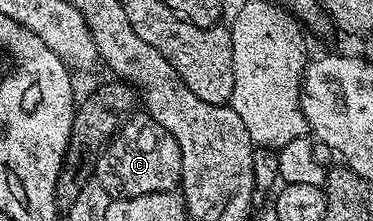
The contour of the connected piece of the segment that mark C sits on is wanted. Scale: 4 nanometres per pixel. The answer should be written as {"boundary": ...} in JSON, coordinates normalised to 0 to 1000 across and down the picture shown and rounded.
{"boundary":[[[359,516],[346,529],[349,543],[324,566],[306,606],[306,629],[273,674],[263,742],[252,760],[252,796],[260,828],[279,842],[279,860],[298,896],[365,896],[386,878],[408,878],[410,869],[464,869],[480,846],[488,805],[488,719],[483,715],[483,661],[472,643],[472,624],[461,624],[461,606],[450,606],[450,588],[440,588],[440,570],[429,570],[429,552],[418,552],[399,516]]]}

